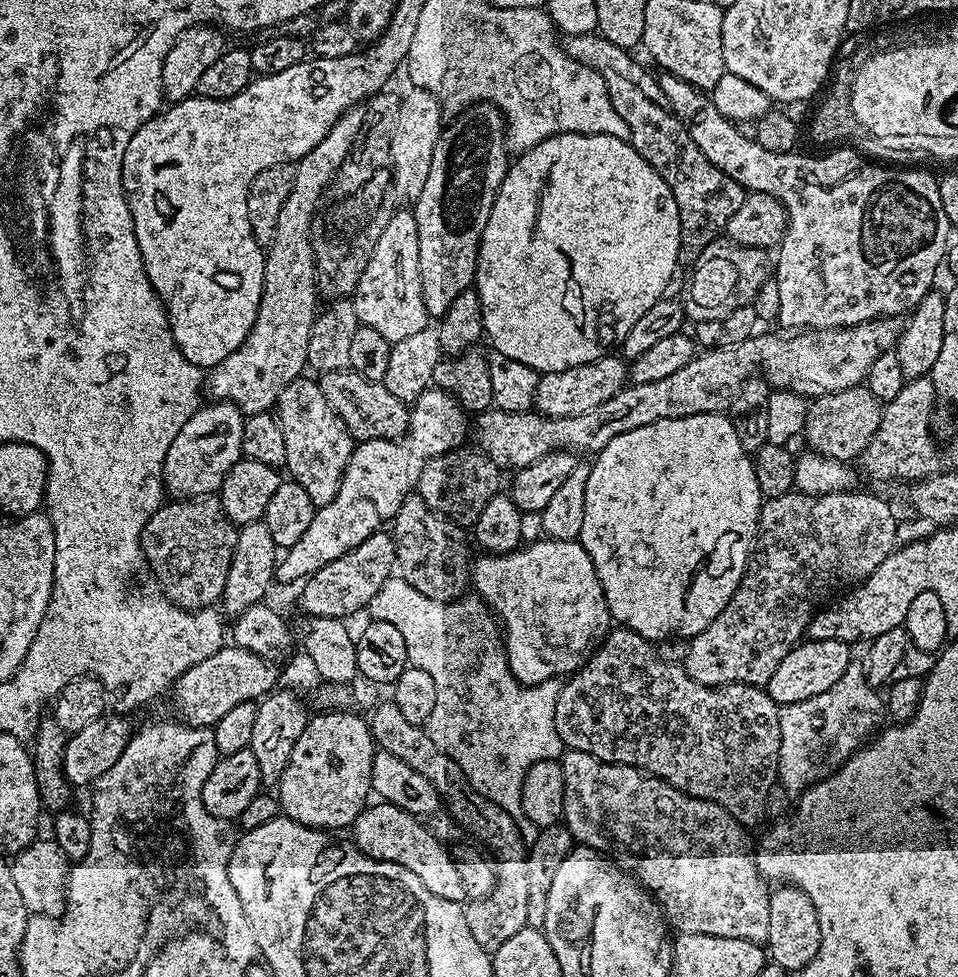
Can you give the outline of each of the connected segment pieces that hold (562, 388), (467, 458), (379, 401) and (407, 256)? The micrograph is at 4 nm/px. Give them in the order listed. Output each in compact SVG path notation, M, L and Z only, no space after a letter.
M616 354L599 356L594 362L582 366L570 366L566 370L543 373L536 391L535 411L539 412L541 416L574 418L578 414L586 414L589 410L594 410L594 406L602 406L602 402L614 398L614 394L618 394L621 388L625 387L630 376L630 368L619 355L617 355L618 357L612 355Z
M461 446L427 460L416 483L416 492L432 512L461 526L472 526L475 525L478 514L482 514L486 502L490 502L490 498L501 491L500 476L502 469L490 457L475 447Z
M325 372L318 383L322 394L326 394L326 402L330 402L330 410L342 418L353 441L362 440L399 440L408 430L409 405L404 404L390 390L386 390L383 382L373 382L362 378L356 372Z
M412 210L396 211L400 212L393 211L389 215L382 238L378 238L378 246L374 246L374 254L370 254L370 262L366 262L366 270L362 270L362 278L351 297L357 321L370 326L370 330L378 330L378 334L392 345L430 324L426 304L422 302L416 213Z

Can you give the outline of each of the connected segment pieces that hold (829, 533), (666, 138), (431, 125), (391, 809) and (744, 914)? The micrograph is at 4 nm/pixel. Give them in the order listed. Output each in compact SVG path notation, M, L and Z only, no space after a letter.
M845 490L821 496L791 491L778 498L767 498L760 505L760 527L752 554L748 558L748 569L740 579L740 589L726 602L721 612L706 630L690 639L690 654L686 654L683 666L694 678L694 682L711 688L723 684L754 684L767 686L774 678L774 670L790 654L790 650L805 639L808 623L816 615L824 600L835 588L851 589L864 579L892 552L895 552L898 516L880 496L872 492Z
M599 34L564 36L562 47L570 59L590 66L603 78L606 82L606 90L610 94L610 102L614 106L614 110L618 110L618 118L622 118L622 122L626 122L626 126L630 130L632 148L638 150L638 154L642 154L642 158L646 158L646 162L650 162L653 170L663 178L666 186L670 186L670 190L674 194L674 202L678 202L678 214L680 215L679 263L685 264L685 266L691 265L701 248L707 244L717 243L721 239L730 218L734 218L734 210L738 210L738 206L742 206L746 190L734 178L722 174L722 170L718 170L718 166L714 166L714 162L710 162L710 158L706 158L706 154L702 154L702 150L698 150L698 146L694 146L694 138L690 138L690 134L684 129L683 122L668 107L668 99L666 94L662 94L659 79L655 75L652 77L632 57L635 55L629 49L614 46L614 42L610 42Z
M415 86L409 87L409 92L406 91L401 95L400 105L398 106L398 119L394 121L394 130L390 138L390 158L392 159L392 183L390 185L391 199L396 199L400 206L415 205L418 194L422 194L422 186L426 186L426 174L430 174L430 162L434 162L434 146L438 146L438 138L442 131L442 123L440 124L440 116L442 117L442 109L439 102L434 98L434 94L430 94L425 88L418 88Z
M383 802L369 803L352 823L350 840L362 854L375 860L406 866L410 874L418 874L418 878L422 878L422 886L426 886L430 894L438 894L438 898L446 898L455 904L468 900L466 882L460 873L460 865L454 859L453 853L451 856L444 849L447 848L445 841L434 838L427 823L406 810Z
M575 750L565 751L562 765L565 774L565 806L563 823L572 831L572 839L577 845L592 848L595 852L610 853L611 859L625 872L631 874L660 905L667 923L677 933L697 932L698 934L710 934L718 938L746 938L746 942L754 942L763 945L768 938L770 930L770 888L763 876L759 875L754 867L754 844L748 841L745 825L738 823L725 808L718 806L709 800L699 800L696 796L686 794L674 786L670 786L665 780L657 776L650 776L640 771L639 768L631 768L625 764L608 764L604 760L594 758L585 752Z

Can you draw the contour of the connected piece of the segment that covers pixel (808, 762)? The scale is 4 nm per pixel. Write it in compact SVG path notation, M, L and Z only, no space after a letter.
M856 660L848 664L846 670L834 685L822 694L815 695L803 702L781 705L779 714L779 760L778 777L779 787L788 792L799 794L806 791L811 784L831 776L850 757L863 747L881 727L883 718L884 700L881 693L872 688L864 675L863 665Z

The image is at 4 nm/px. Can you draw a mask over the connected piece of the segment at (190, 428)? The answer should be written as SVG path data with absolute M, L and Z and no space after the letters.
M208 402L197 408L186 426L178 430L170 450L166 450L162 483L167 495L180 496L181 501L195 496L210 496L219 493L226 474L242 458L242 430L245 415L233 404Z

